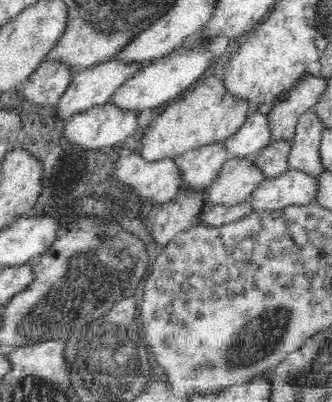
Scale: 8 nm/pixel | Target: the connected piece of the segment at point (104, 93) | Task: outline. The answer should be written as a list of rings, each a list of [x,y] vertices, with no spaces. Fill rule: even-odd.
[[[110,59],[78,73],[73,73],[65,92],[62,93],[57,104],[53,107],[56,118],[67,121],[78,113],[87,112],[90,108],[107,104],[109,96],[118,88],[118,85],[121,85],[142,67],[144,64],[122,64]]]

